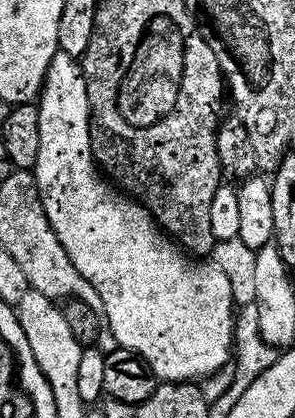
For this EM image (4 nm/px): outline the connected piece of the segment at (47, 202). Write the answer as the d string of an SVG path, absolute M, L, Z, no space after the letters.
M58 52L51 60L51 66L47 71L47 79L43 82L43 92L37 101L39 107L39 118L41 119L41 155L37 155L37 163L33 170L39 190L43 196L43 206L49 215L49 223L61 241L61 247L69 255L73 267L81 271L89 283L101 295L103 304L102 312L105 314L106 324L109 326L109 333L116 337L118 344L124 349L131 349L138 357L142 357L147 365L155 373L156 378L163 383L195 383L198 377L211 377L218 369L228 368L233 357L237 329L235 329L235 313L237 306L233 297L233 289L226 275L219 270L218 266L208 263L203 259L196 259L188 255L168 234L159 227L159 222L152 217L145 206L140 205L134 197L120 191L104 174L98 165L95 164L95 156L91 150L91 114L93 112L93 99L86 91L85 75L82 64L70 55Z

